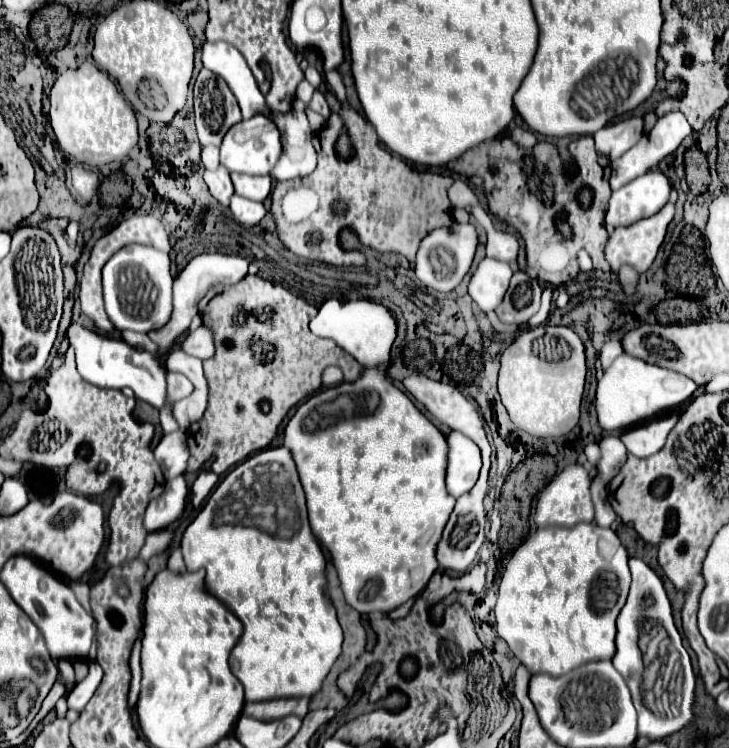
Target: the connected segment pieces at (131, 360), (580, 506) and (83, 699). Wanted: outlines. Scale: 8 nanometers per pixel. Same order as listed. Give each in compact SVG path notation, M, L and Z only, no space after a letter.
M71 323L67 329L67 337L71 347L75 349L77 357L77 371L83 379L87 379L93 385L99 387L111 387L111 389L123 389L131 387L135 391L135 397L149 403L155 409L163 409L167 405L167 383L165 383L165 369L159 365L157 359L147 357L143 349L131 347L123 339L107 337L97 331L85 329L79 323Z
M579 463L567 465L559 475L555 475L551 479L551 483L539 495L539 501L535 507L537 527L549 527L549 525L571 527L571 525L581 523L581 521L591 523L593 521L593 503L591 503L589 485L591 485L591 477L583 465L579 465Z
M89 661L89 673L83 681L79 681L73 691L67 695L67 705L69 709L75 709L75 711L83 711L83 707L89 703L89 699L93 697L95 689L101 685L101 679L103 679L103 669L95 663L95 661Z

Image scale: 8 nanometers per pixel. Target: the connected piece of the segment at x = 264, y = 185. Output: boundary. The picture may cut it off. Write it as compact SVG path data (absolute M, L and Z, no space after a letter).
M231 173L233 181L233 195L241 195L253 201L265 201L265 197L271 193L271 177L253 177L253 175L241 175Z

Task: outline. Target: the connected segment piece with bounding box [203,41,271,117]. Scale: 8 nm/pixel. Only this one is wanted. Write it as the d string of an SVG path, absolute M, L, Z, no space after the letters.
M207 41L203 45L203 67L227 81L239 101L243 117L253 117L253 113L271 113L245 58L233 45L225 41Z

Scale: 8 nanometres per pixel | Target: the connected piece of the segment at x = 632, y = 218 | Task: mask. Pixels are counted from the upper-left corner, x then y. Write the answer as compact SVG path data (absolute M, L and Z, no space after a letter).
M659 169L647 171L645 175L613 191L609 199L609 211L605 215L605 225L631 225L639 219L655 215L669 201L671 189L673 187L667 175L663 175Z

